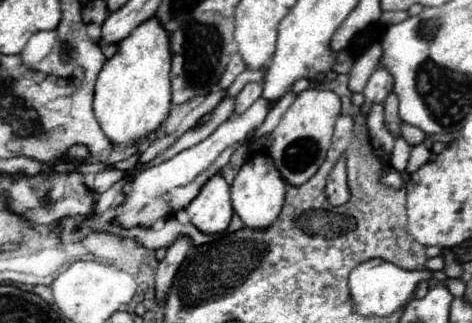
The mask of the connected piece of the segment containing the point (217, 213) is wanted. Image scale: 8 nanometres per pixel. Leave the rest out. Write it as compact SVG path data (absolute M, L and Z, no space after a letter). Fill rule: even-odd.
M214 174L202 186L200 194L188 204L190 222L206 234L224 232L232 218L232 204L230 204L230 186L222 178L222 174Z

